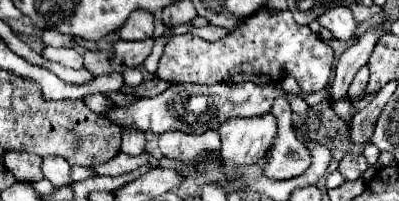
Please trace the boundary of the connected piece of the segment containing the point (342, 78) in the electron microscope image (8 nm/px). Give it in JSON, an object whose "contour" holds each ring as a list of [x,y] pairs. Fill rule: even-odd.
{"contour":[[[371,28],[369,32],[359,36],[359,40],[341,54],[341,58],[339,58],[339,62],[335,66],[333,84],[331,84],[331,92],[329,92],[329,98],[327,98],[329,104],[335,102],[335,100],[343,100],[347,96],[349,84],[353,82],[359,68],[367,64],[367,60],[371,56],[377,40],[381,38],[381,34],[383,34],[383,30]]]}

